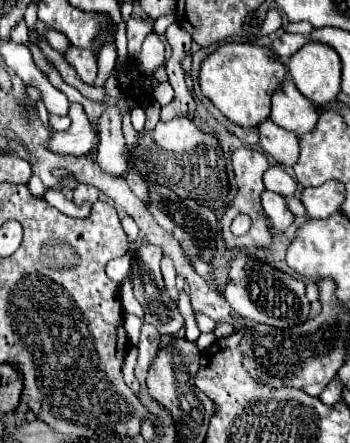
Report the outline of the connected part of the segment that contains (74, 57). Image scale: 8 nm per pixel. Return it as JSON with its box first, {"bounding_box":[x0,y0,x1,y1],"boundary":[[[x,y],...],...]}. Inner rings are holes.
{"bounding_box":[63,45,97,81],"boundary":[[[71,45],[63,53],[63,57],[77,71],[81,81],[95,81],[95,77],[97,77],[97,59],[95,59],[95,55],[91,51],[77,49],[77,47]]]}

